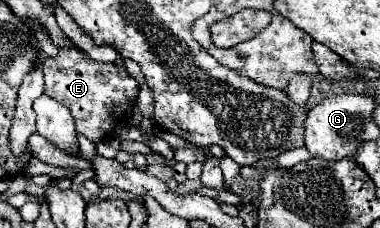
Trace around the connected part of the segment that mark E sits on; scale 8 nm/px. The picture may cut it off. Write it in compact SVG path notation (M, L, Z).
M66 40L66 46L60 46L56 56L44 60L42 72L46 80L44 94L58 100L72 112L76 130L90 142L96 144L102 138L114 136L116 128L130 124L132 100L138 98L140 86L124 66L118 68L116 64L96 62L82 48L72 44L72 40Z

